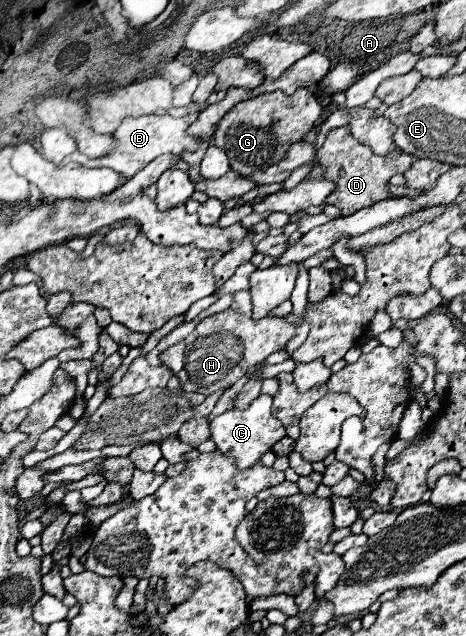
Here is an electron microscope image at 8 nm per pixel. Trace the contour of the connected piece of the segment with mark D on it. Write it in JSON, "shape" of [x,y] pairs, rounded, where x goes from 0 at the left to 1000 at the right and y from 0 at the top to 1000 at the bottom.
{"shape":[[[725,203],[704,212],[687,234],[687,263],[695,269],[695,278],[721,288],[721,300],[695,319],[730,325],[734,338],[755,338],[781,325],[798,325],[798,319],[841,310],[833,300],[837,278],[845,278],[850,272],[871,272],[876,263],[888,256],[884,244],[848,237],[815,247],[794,231],[773,228],[773,222],[764,222],[751,206],[730,219],[721,215],[721,209]]]}

